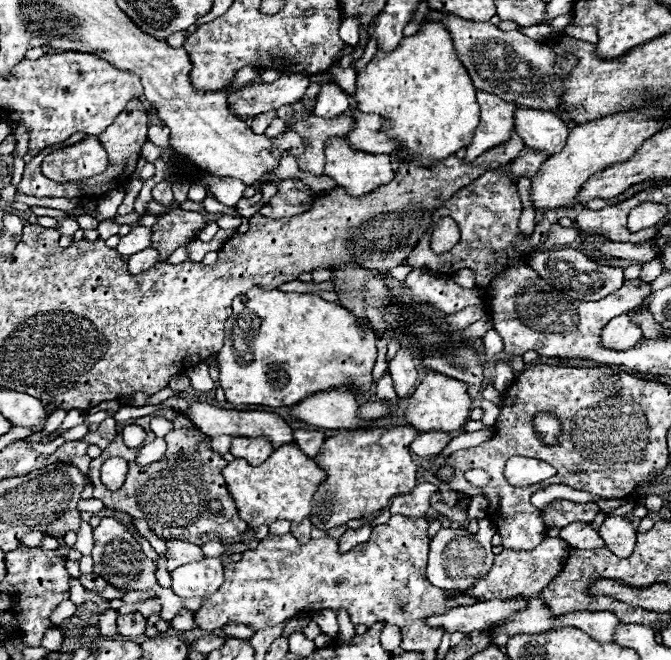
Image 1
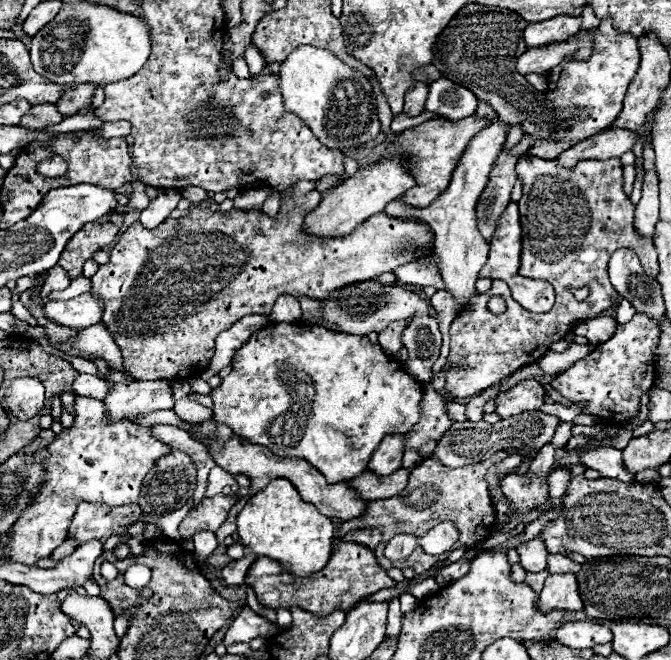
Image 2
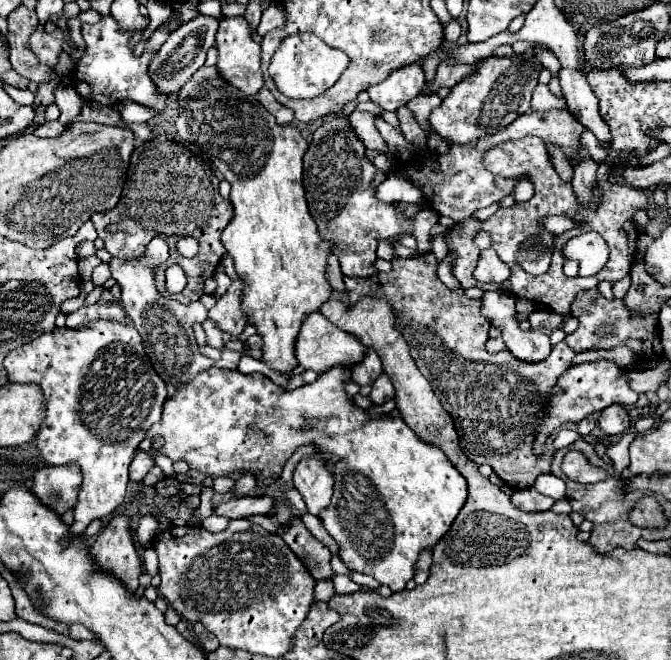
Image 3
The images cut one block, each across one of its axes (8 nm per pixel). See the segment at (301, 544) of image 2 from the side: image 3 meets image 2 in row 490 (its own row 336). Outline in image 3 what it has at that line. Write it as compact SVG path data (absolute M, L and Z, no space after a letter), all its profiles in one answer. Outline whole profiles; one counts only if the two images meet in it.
M202 66L180 90L178 110L178 130L188 130L188 124L198 124L198 150L190 150L208 158L232 184L230 200L234 206L234 218L222 232L222 244L232 256L238 276L244 280L242 312L248 318L248 324L252 324L262 338L260 360L290 378L292 370L298 366L294 344L306 316L320 310L320 306L332 296L332 288L326 280L326 260L332 244L320 238L304 200L302 158L308 150L308 142L294 126L278 126L274 116L258 104L256 98L246 98L240 90L234 90L234 86L218 74L216 66Z

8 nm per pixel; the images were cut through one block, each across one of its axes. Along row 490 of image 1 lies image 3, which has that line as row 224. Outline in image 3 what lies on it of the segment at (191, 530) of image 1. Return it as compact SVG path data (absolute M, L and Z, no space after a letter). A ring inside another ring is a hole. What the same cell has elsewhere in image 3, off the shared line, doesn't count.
M156 132L152 140L146 140L132 152L124 192L118 206L110 212L98 212L90 220L94 222L98 236L106 242L106 250L116 258L140 256L154 236L196 238L200 242L198 256L182 258L176 248L170 248L170 258L164 264L166 268L172 264L182 266L188 278L188 284L180 294L168 296L178 302L194 302L200 300L204 294L204 280L214 276L216 266L226 254L220 242L220 234L234 216L230 200L222 198L218 192L218 182L220 180L216 178L210 162L202 160L202 156L196 156L186 144L170 140L166 132ZM110 224L116 224L116 232L108 230Z

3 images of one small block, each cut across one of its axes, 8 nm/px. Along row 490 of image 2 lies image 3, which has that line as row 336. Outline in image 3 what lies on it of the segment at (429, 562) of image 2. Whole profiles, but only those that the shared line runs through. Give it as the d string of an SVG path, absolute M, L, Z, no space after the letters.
M432 252L416 254L410 258L396 258L392 262L392 266L394 268L388 274L380 272L372 278L344 278L344 284L348 290L348 304L352 306L362 296L372 296L372 298L384 298L392 306L392 310L396 314L396 330L408 342L410 356L414 358L420 372L428 378L434 394L440 398L446 412L454 418L464 454L476 464L492 466L496 476L502 482L506 482L508 486L512 486L514 490L530 488L534 484L536 476L550 474L550 464L554 458L554 446L552 446L554 436L548 438L544 454L534 456L534 452L532 452L534 430L538 430L538 426L542 424L544 414L546 414L548 394L550 394L554 382L558 380L558 376L562 376L562 372L566 372L566 368L570 368L574 350L570 350L566 346L566 342L558 342L552 348L552 354L538 364L518 362L518 358L514 358L506 350L490 354L486 350L490 324L480 312L482 302L466 298L462 288L450 290L448 286L444 286L440 282L440 278L436 276L438 260Z

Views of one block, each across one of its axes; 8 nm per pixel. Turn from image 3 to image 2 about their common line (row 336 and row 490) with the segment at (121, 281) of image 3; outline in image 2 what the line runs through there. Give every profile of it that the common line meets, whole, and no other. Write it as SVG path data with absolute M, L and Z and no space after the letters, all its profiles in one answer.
M172 448L170 454L164 454L154 462L150 472L146 474L142 482L142 492L138 498L138 506L142 512L152 514L152 516L166 516L178 508L182 508L194 494L196 490L196 464L190 460L190 456L182 450Z

